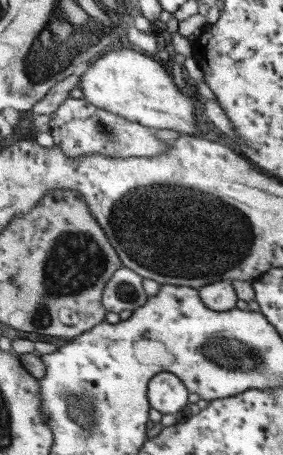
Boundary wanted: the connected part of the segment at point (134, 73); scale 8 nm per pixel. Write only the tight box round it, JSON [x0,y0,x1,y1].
[81,48,198,135]

